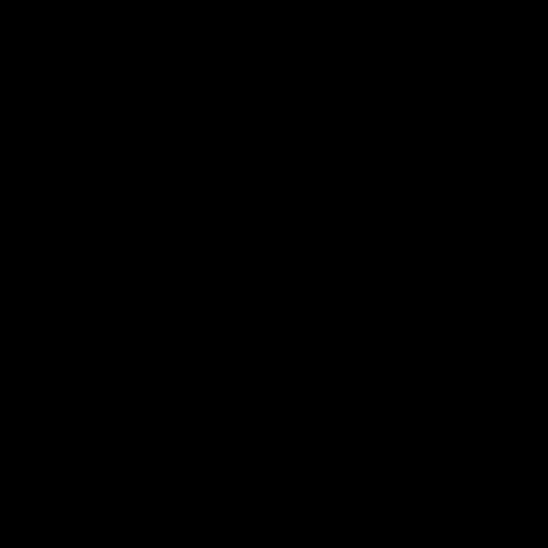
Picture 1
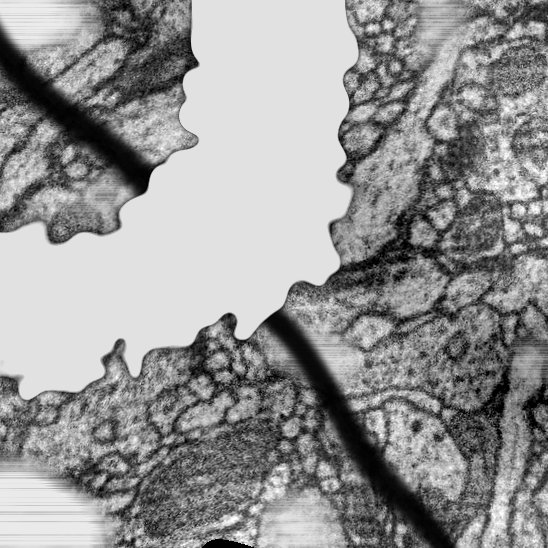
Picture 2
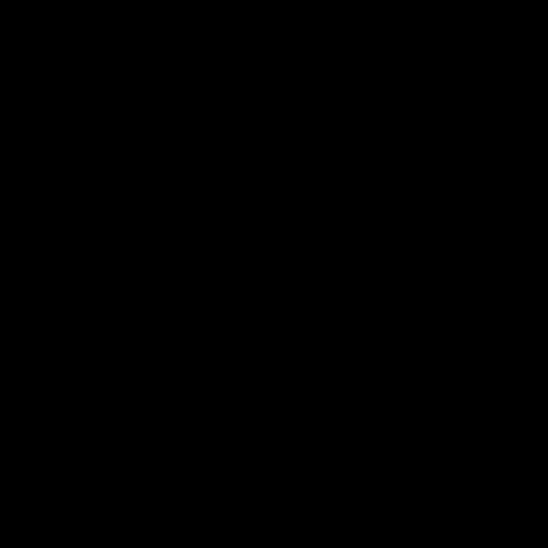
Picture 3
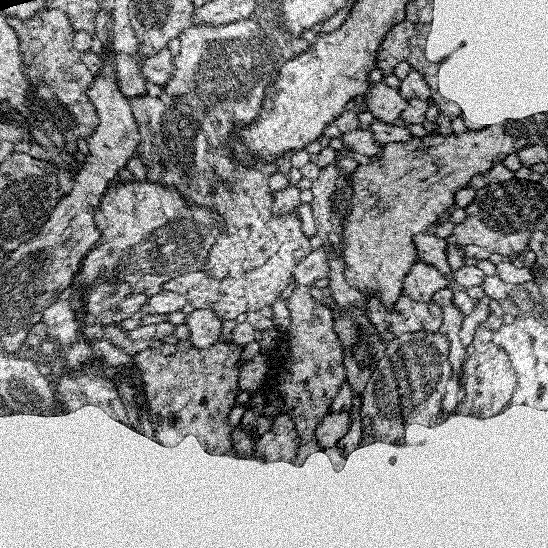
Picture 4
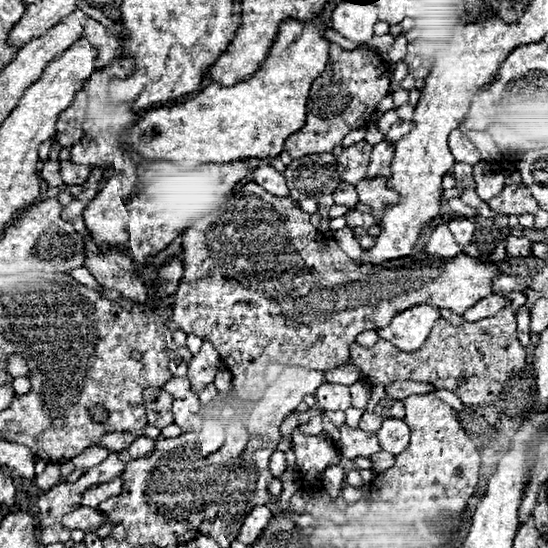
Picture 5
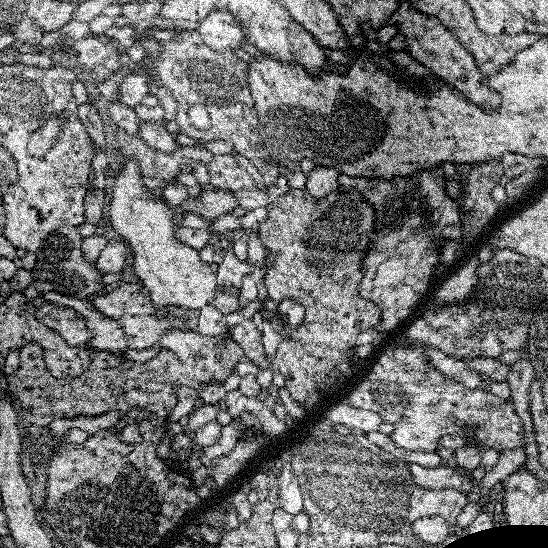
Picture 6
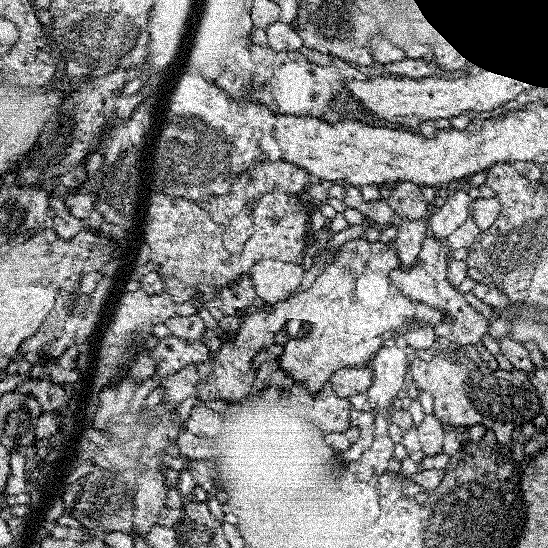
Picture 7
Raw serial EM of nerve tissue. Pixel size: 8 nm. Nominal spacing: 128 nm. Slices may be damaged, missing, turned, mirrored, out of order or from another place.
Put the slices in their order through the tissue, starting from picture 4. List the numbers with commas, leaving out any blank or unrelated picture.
4, 7, 6, 2, 5

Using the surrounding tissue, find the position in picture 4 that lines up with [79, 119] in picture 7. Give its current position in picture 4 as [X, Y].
[24, 289]

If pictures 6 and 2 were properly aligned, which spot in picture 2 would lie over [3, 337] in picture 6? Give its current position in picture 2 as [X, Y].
[525, 312]

